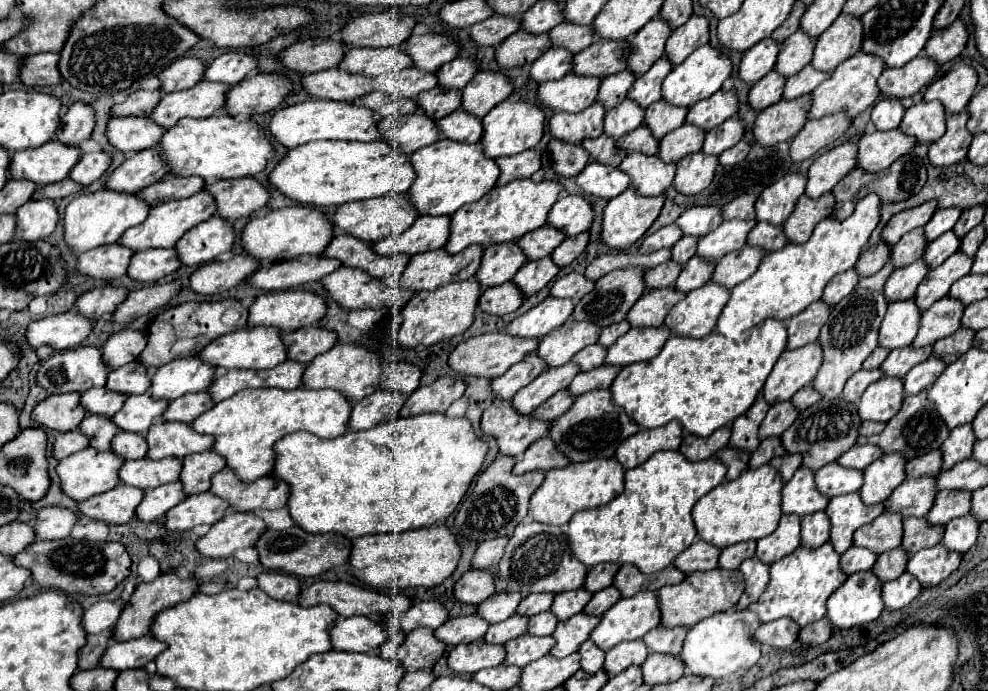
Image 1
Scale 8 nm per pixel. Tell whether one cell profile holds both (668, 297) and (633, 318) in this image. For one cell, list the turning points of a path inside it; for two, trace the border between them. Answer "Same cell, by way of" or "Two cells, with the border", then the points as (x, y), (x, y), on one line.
Same cell, by way of (639, 309)

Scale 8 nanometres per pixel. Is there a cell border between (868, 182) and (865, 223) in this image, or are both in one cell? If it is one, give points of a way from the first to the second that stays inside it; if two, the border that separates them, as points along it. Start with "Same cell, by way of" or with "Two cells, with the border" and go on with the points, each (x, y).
Two cells, with the border (832, 216), (833, 218), (840, 219), (849, 217), (854, 212), (856, 203), (870, 193), (879, 195), (883, 204)

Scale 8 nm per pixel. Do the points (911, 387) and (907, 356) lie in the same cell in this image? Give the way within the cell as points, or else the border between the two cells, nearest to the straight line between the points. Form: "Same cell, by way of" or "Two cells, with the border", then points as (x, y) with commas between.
Two cells, with the border (903, 380), (908, 371), (912, 370), (912, 367), (927, 361), (932, 356)

